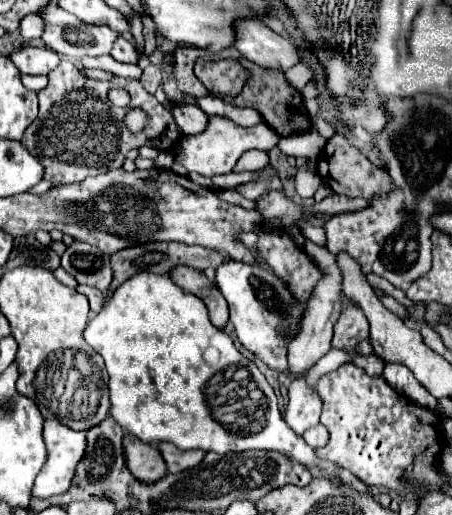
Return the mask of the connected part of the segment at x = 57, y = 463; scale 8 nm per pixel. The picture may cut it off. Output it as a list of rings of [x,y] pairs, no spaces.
[[[47,420],[43,426],[43,440],[47,446],[47,460],[35,478],[33,496],[49,498],[63,494],[71,486],[75,466],[85,452],[85,432],[75,432]]]

